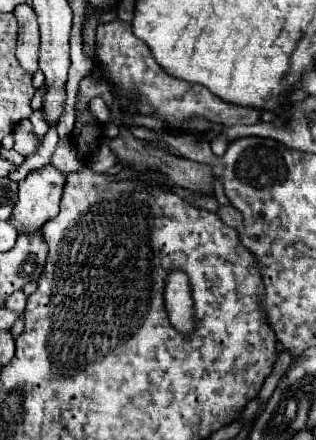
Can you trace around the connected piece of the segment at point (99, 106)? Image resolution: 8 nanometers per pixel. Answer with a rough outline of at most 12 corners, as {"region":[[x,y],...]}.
{"region":[[100,97],[92,99],[92,115],[101,123],[112,122],[109,108]]}

